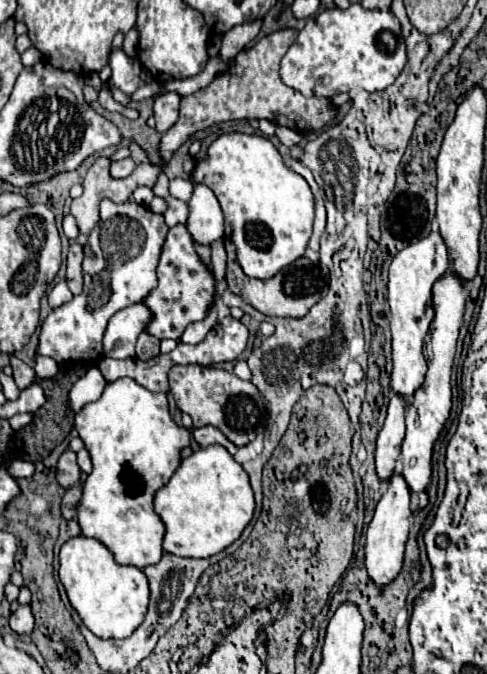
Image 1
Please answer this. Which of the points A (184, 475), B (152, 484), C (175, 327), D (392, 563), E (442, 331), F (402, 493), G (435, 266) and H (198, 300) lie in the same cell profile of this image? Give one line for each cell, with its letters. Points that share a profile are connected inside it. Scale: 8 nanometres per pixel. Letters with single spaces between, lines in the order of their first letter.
A
B
C H
D F
E
G

